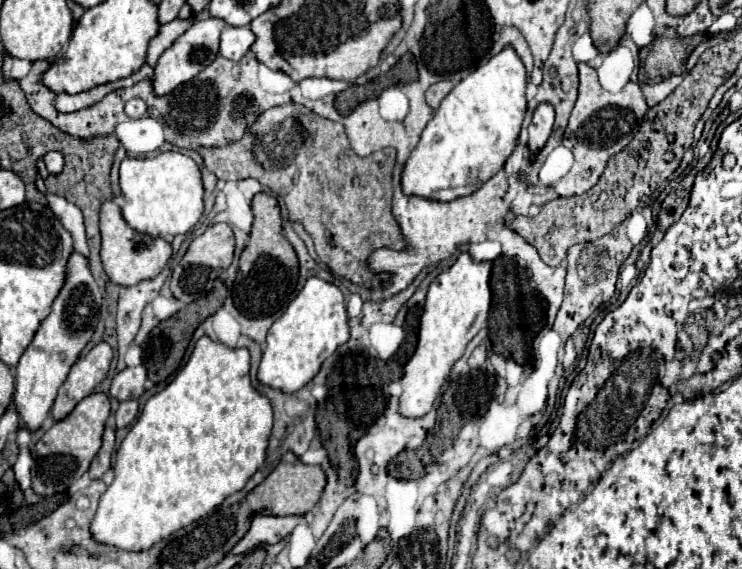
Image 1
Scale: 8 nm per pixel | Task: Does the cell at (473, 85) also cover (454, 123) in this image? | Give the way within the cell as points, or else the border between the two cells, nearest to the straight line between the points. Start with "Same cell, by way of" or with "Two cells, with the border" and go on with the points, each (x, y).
Same cell, by way of (468, 104)

